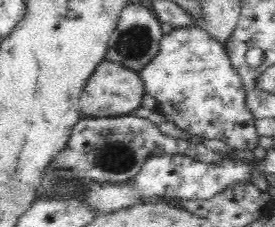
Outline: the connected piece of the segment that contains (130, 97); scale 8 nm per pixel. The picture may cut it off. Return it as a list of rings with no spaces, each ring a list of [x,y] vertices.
[[[107,58],[103,59],[98,65],[97,70],[91,74],[91,78],[81,93],[79,100],[79,105],[81,105],[80,116],[114,117],[129,114],[141,106],[141,98],[145,96],[146,89],[140,72]]]

